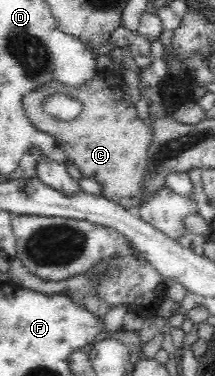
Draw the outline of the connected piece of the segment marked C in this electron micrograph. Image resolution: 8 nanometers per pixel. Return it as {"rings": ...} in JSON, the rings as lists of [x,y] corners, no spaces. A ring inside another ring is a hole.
{"rings":[[[105,75],[87,81],[81,87],[60,85],[57,81],[37,86],[23,96],[22,104],[25,117],[41,133],[55,138],[65,152],[67,161],[75,164],[85,178],[101,184],[104,197],[127,210],[141,203],[141,181],[147,165],[147,150],[152,140],[153,131],[145,121],[137,119],[135,109],[129,109],[123,101],[117,85],[105,85]],[[49,94],[69,94],[81,100],[82,112],[69,121],[55,119],[43,110],[42,103]],[[137,200],[137,203],[136,203]]]}

